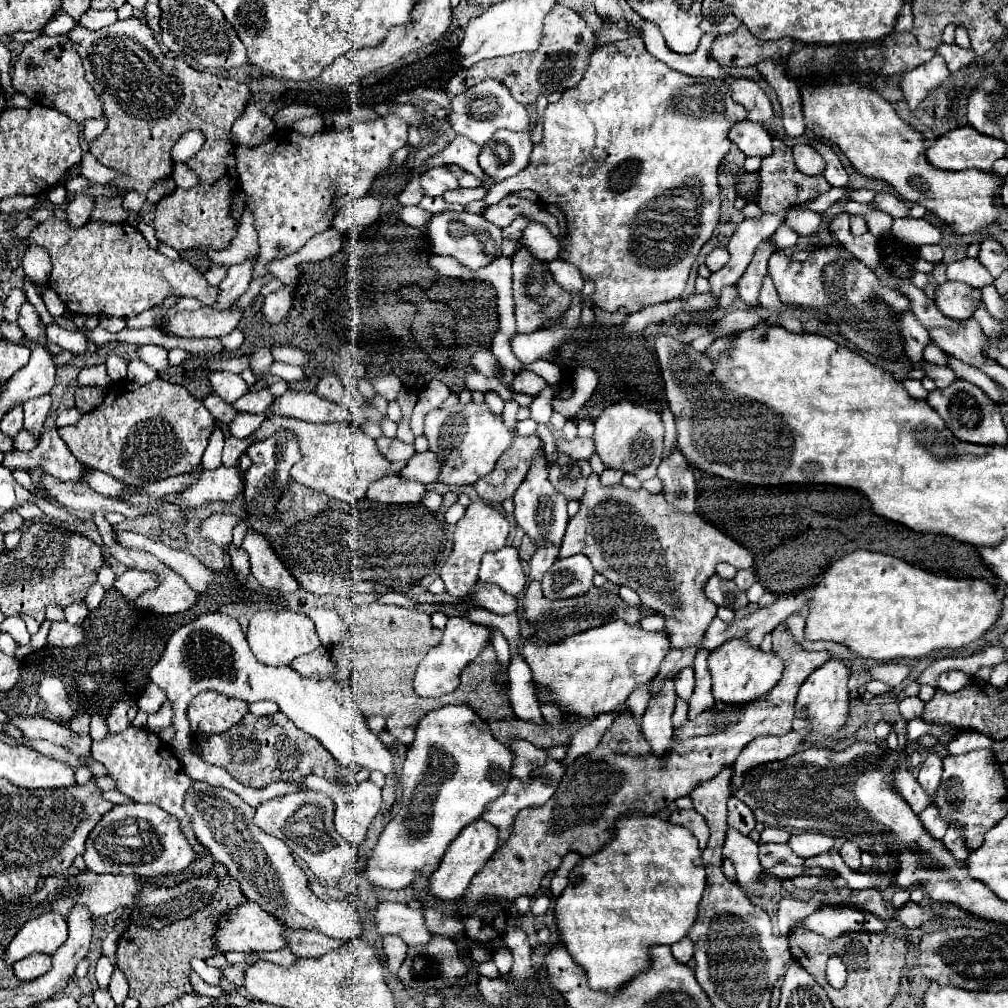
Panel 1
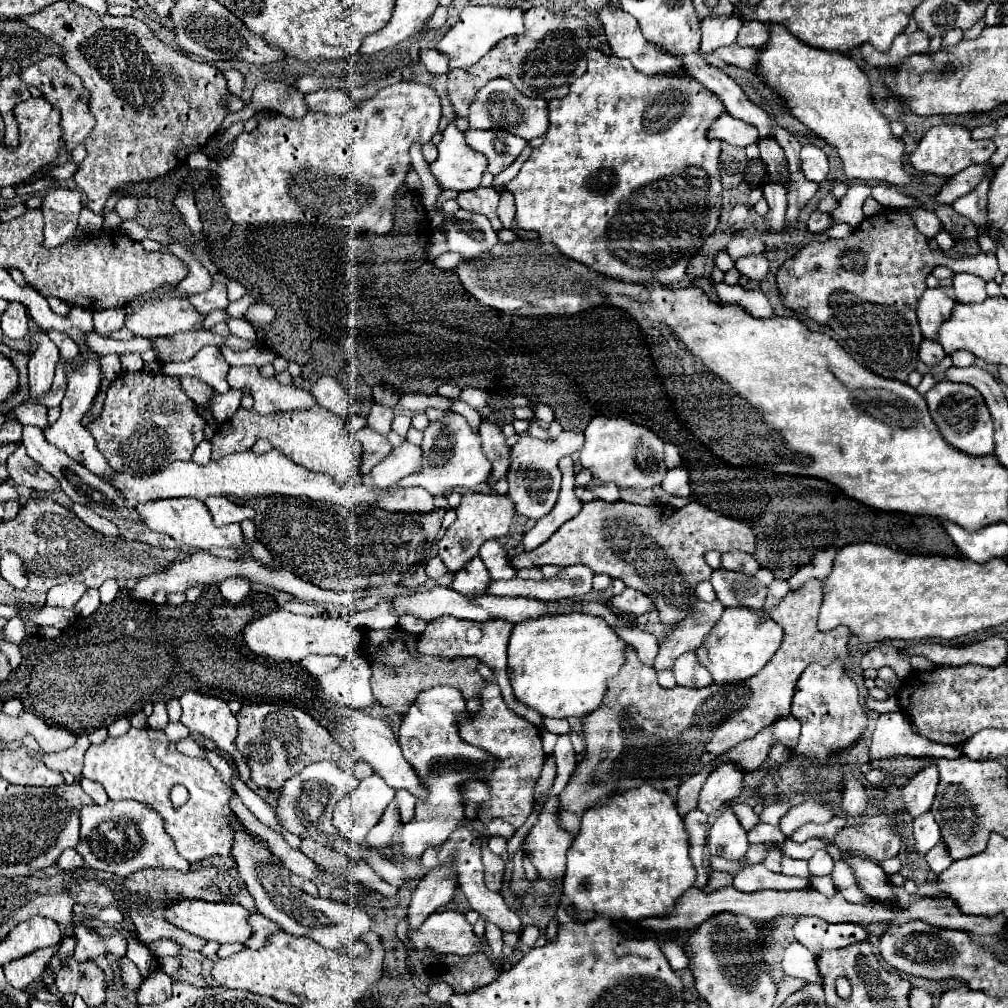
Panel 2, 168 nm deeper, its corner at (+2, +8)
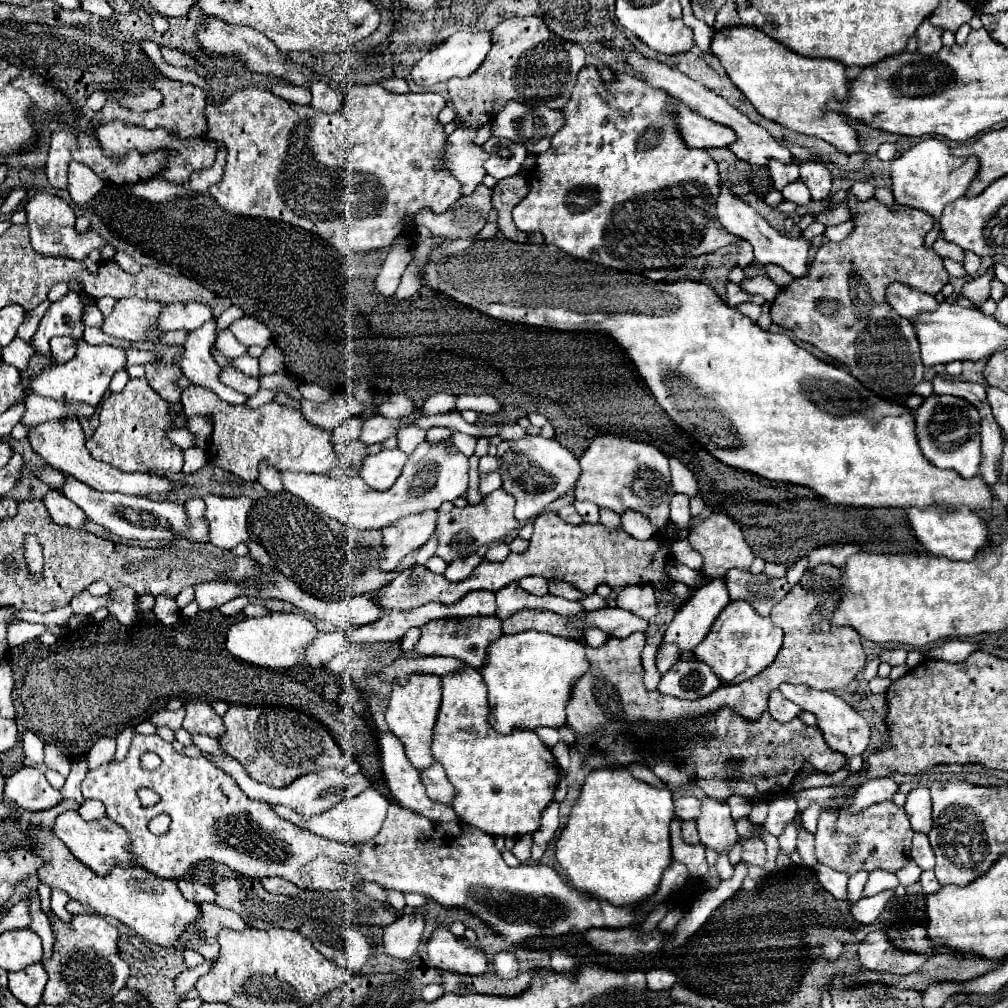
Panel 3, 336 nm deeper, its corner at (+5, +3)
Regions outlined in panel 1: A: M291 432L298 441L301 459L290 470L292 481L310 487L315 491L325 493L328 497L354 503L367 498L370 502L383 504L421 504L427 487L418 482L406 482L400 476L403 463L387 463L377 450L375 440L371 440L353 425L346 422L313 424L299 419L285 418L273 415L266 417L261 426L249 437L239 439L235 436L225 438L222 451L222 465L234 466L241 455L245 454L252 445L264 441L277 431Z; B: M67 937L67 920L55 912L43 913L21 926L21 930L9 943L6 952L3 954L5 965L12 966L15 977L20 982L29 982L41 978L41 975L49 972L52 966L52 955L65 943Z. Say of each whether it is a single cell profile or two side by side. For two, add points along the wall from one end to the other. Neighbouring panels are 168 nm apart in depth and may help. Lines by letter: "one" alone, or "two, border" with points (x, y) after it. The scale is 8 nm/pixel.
A: two, border (399, 472), (387, 474), (373, 481), (366, 488), (366, 497)
B: two, border (51, 956), (44, 952), (32, 952), (12, 966)

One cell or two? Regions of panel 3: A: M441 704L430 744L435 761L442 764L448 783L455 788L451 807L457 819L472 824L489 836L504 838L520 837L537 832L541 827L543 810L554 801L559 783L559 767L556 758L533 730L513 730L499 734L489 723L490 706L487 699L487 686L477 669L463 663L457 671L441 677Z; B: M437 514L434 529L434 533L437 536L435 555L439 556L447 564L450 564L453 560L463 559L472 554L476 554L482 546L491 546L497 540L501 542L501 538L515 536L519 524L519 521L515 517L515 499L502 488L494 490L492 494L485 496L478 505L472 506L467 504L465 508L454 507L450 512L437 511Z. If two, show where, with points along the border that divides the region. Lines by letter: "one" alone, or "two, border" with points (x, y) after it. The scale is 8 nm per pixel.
A: one
B: one

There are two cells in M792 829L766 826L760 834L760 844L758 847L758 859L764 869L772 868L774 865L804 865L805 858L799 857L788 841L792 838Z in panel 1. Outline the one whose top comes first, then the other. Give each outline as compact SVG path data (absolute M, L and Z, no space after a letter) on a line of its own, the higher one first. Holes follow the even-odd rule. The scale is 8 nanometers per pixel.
M766 826L764 831L760 834L760 844L771 842L788 844L793 834L792 829Z
M772 842L766 844L759 844L758 859L759 862L761 862L761 867L764 867L764 869L770 867L772 868L778 863L784 863L784 865L788 866L801 866L805 863L805 858L796 855L794 851L792 851L790 845Z

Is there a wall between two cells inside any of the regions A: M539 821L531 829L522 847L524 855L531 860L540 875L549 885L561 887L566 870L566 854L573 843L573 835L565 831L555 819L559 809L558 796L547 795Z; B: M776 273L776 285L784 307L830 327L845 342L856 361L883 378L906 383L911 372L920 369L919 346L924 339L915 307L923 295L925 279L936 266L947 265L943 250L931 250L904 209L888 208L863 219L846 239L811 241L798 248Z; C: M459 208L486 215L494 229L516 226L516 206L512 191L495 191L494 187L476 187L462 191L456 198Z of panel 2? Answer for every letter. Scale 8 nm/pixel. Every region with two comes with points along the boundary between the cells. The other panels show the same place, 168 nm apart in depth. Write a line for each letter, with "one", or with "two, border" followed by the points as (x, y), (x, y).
A: one
B: one
C: two, border (502, 192), (496, 206), (497, 219), (500, 226)

